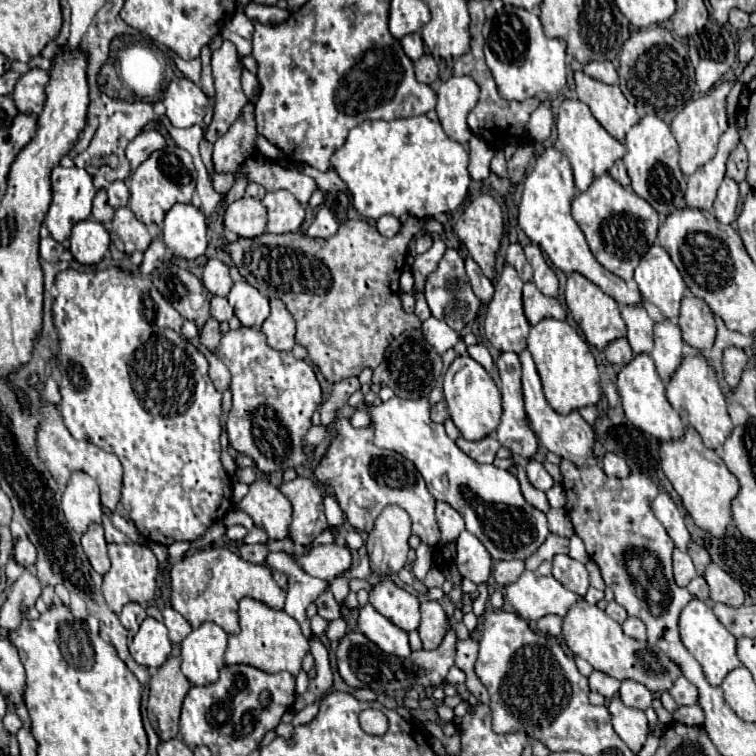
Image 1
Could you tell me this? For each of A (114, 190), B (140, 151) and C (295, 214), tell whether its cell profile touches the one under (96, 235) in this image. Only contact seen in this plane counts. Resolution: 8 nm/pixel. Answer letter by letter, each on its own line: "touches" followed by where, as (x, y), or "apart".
A: apart
B: apart
C: apart

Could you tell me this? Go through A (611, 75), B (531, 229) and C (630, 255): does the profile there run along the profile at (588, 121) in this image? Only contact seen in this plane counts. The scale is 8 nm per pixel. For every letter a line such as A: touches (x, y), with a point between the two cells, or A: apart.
A: apart
B: touches (569, 164)
C: touches (591, 182)

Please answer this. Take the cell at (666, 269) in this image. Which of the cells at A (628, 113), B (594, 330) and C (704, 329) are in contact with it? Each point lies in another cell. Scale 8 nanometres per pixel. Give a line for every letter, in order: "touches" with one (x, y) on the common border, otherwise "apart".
A: apart
B: apart
C: touches (680, 305)

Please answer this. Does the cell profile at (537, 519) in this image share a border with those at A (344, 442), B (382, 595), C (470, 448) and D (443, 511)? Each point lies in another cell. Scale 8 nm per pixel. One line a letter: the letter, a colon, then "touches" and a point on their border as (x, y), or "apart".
A: touches (407, 460)
B: apart
C: touches (470, 456)
D: touches (455, 510)

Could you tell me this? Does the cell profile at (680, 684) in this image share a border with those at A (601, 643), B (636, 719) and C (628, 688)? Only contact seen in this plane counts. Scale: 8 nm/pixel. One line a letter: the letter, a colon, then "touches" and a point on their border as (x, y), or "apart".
A: touches (673, 682)
B: apart
C: apart

